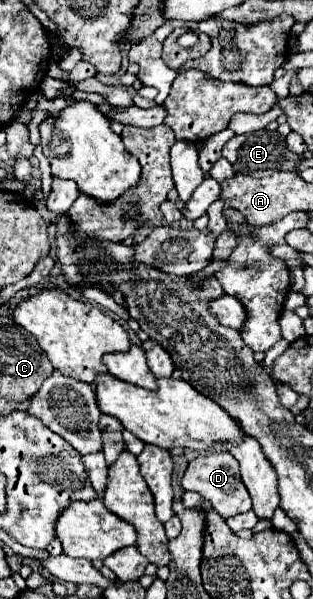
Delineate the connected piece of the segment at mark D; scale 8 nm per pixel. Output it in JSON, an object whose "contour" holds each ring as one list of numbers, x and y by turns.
{"contour":[[211,452,209,456,199,456,193,462,189,462,181,484,183,484,183,490,201,494,201,498,207,504,211,504,211,508,225,520,229,516,251,510,251,496,247,494,247,488,241,482,239,464,235,462,235,458,229,452]]}

